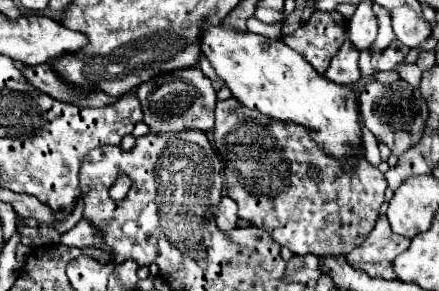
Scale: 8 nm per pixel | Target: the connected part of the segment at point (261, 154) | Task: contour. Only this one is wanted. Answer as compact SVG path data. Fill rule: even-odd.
M233 97L216 103L213 141L219 155L225 161L227 195L237 203L239 217L251 221L255 227L263 231L269 233L273 231L273 239L279 245L289 247L291 253L295 255L313 253L319 257L337 253L347 255L355 247L359 247L375 227L375 221L379 217L379 207L383 203L383 195L387 189L387 181L383 173L377 167L373 167L367 159L365 161L361 159L357 169L347 169L333 157L325 155L313 143L311 133L307 129L301 129L295 123L269 119L263 113L251 117L251 109L245 109ZM243 119L245 127L239 129Z

